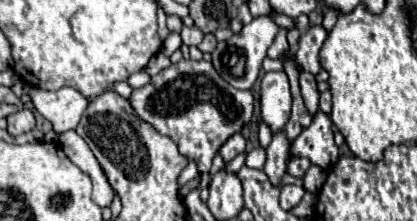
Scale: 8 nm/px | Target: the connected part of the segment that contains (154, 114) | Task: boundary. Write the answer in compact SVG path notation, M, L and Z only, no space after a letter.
M182 58L180 62L170 64L168 68L152 76L146 86L132 90L132 96L128 100L140 120L154 126L156 132L172 138L180 154L198 164L198 176L178 190L180 198L200 186L200 174L210 172L212 158L216 156L220 146L232 134L240 132L242 126L250 122L254 112L252 92L228 86L228 82L224 82L220 74L216 74L212 62L206 60L196 62Z

